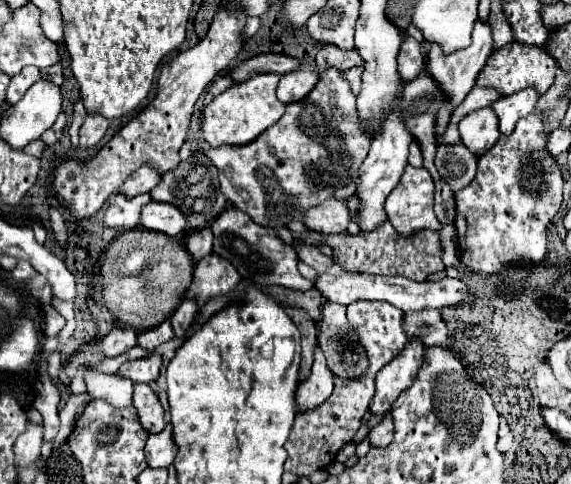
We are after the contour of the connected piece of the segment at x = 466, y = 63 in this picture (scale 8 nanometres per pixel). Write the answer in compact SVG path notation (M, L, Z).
M476 22L474 26L474 32L472 32L472 44L464 50L458 50L458 52L452 52L448 56L442 54L442 50L438 48L438 44L432 44L430 46L430 52L428 52L428 62L426 62L426 72L430 74L430 78L440 86L440 90L444 92L446 96L446 102L444 106L438 110L436 114L436 136L444 136L446 128L450 126L450 118L454 114L454 110L464 102L464 98L470 94L470 90L474 88L476 84L476 76L480 74L480 70L484 68L488 56L492 52L492 30L490 30L490 24L488 22Z

